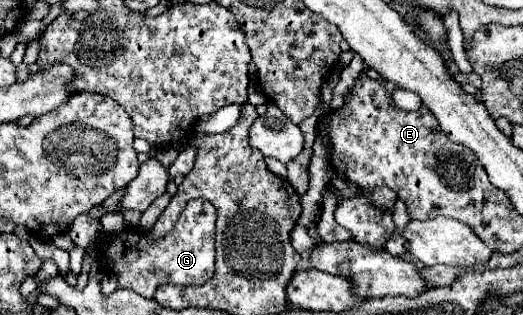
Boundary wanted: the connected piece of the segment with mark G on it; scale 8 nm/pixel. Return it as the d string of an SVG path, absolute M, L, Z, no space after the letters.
M194 199L186 205L174 229L162 239L152 241L148 233L138 229L124 229L122 233L104 237L108 243L102 265L118 275L118 287L136 291L138 295L152 299L158 285L202 285L214 275L214 223L216 209L206 199Z

